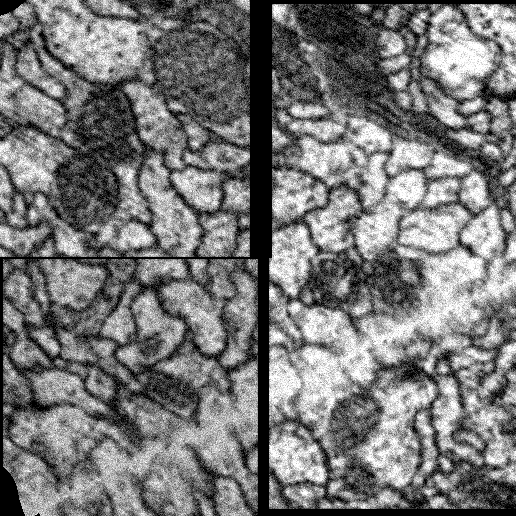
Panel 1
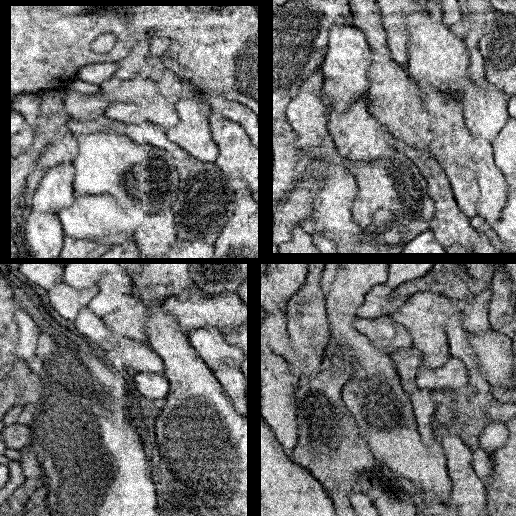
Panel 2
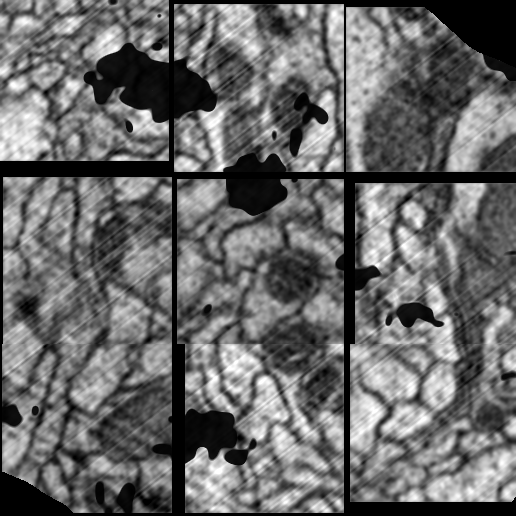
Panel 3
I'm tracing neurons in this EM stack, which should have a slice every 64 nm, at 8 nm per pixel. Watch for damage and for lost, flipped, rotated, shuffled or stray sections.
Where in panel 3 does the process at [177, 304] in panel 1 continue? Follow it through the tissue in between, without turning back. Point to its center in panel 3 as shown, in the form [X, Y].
[195, 271]

